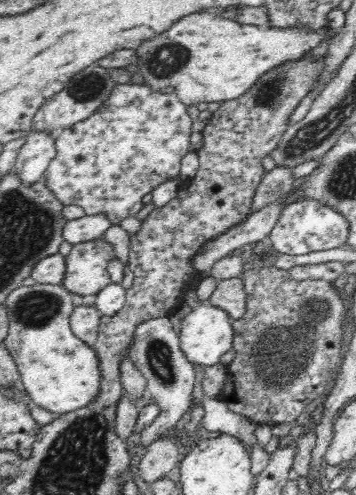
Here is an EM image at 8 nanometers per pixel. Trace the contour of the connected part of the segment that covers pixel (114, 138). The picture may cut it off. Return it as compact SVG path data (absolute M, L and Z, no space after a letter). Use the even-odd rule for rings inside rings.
M147 83L116 84L96 113L54 134L56 156L45 170L45 182L64 206L78 205L87 215L103 213L112 224L119 225L125 217L137 215L144 195L165 180L179 177L181 159L189 153L192 121L185 104L174 93L161 93Z

